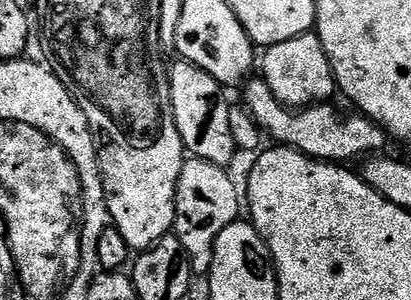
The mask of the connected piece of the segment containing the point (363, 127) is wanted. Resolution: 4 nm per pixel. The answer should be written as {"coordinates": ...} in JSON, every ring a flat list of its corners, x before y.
{"coordinates":[[262,78,249,79,243,85,242,91,243,107,252,115,261,133,265,137,273,136,277,145,296,148,302,154,325,162,352,162,348,160,356,159,359,161,383,149,380,147,383,146,384,140,386,141,384,129,363,114,347,116,346,113,332,108,331,103,313,104,310,108,299,110,287,108,282,102,278,102,278,98,274,98,270,86,266,86]]}

